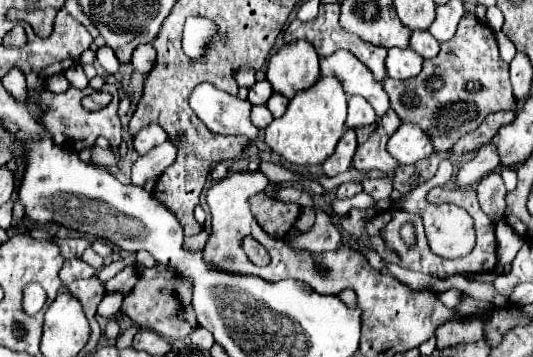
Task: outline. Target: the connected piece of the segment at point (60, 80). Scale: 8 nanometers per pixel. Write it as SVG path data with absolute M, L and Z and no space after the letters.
M63 73L55 74L46 80L46 86L51 92L65 92L69 88L69 82Z

